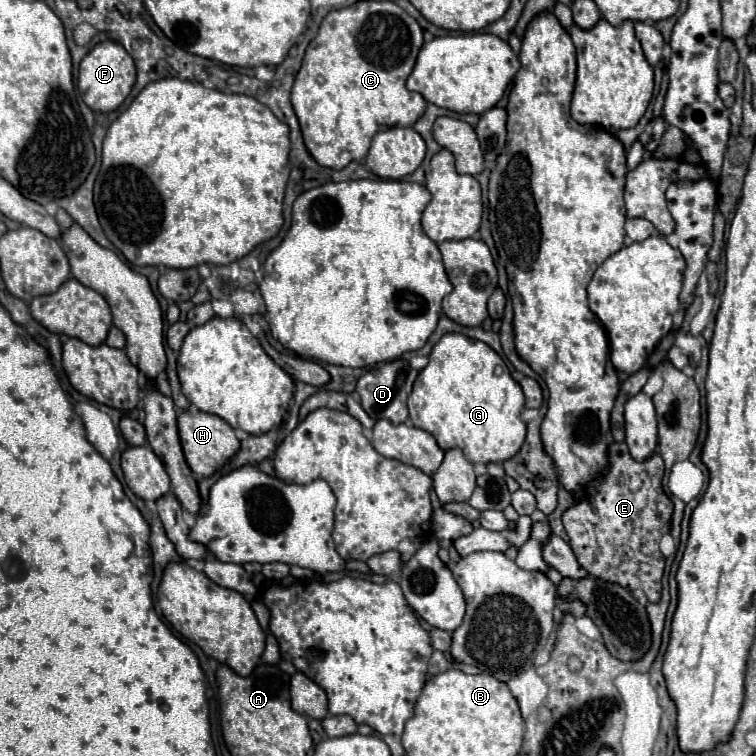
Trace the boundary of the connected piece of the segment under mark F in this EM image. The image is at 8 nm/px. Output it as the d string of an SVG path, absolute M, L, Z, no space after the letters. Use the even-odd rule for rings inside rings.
M112 40L96 44L80 62L78 70L78 90L82 94L82 100L94 110L94 112L112 112L116 110L126 96L130 94L132 86L136 82L136 66L130 54Z

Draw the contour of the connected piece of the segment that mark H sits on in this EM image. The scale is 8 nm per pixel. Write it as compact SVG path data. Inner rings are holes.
M186 410L182 416L178 416L178 432L180 432L180 442L184 448L186 462L198 478L210 478L240 450L240 440L234 436L232 426L228 426L222 418L214 414Z

